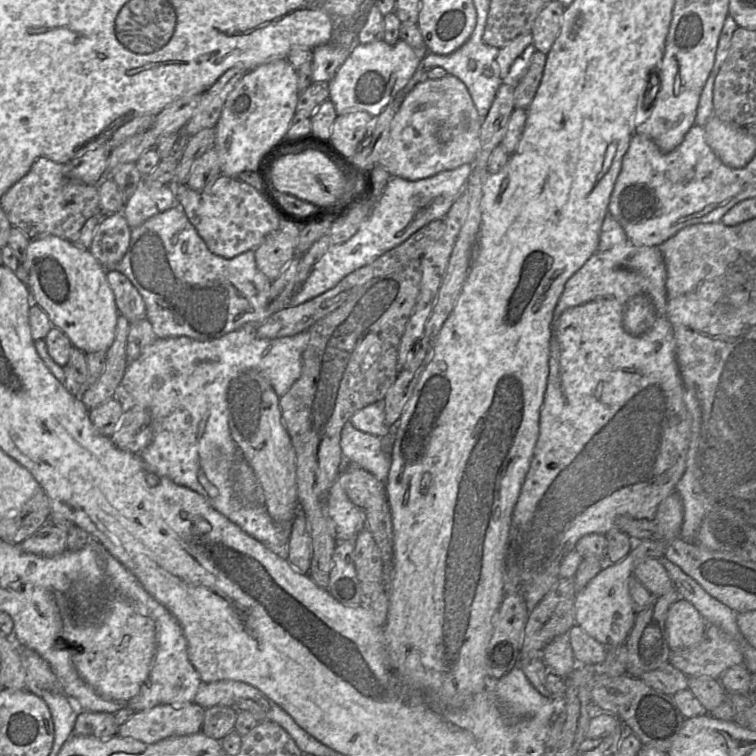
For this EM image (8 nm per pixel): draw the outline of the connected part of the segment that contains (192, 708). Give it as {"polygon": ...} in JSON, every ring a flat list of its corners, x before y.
{"polygon":[[194,701,182,705,157,705,151,709,133,714,118,727,117,735,153,744,169,737,191,735,202,731,204,716,205,709]]}

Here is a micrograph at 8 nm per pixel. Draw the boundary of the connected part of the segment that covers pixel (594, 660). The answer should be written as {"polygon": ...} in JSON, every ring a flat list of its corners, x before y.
{"polygon":[[579,625,569,629,570,642,578,664,600,665,606,658,607,647,589,636]]}

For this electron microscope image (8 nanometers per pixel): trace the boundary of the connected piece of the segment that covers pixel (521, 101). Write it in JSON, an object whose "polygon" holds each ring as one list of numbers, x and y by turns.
{"polygon":[[538,50,532,55,527,73,515,86,515,108,527,109,531,104,543,76,546,57,547,55]]}

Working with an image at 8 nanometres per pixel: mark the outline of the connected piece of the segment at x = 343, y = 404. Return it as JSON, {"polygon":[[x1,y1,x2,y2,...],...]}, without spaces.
{"polygon":[[421,259,410,260,391,273,375,277,339,308,315,322,307,330,309,342,302,354,302,370,291,388,279,398,282,422,295,451,299,510,309,523,311,565,308,575,317,586,328,588,332,556,337,545,335,525,328,515,325,499,345,463,340,448,344,424,360,409,384,399,396,380,398,349,406,324,416,305,422,280]]}

